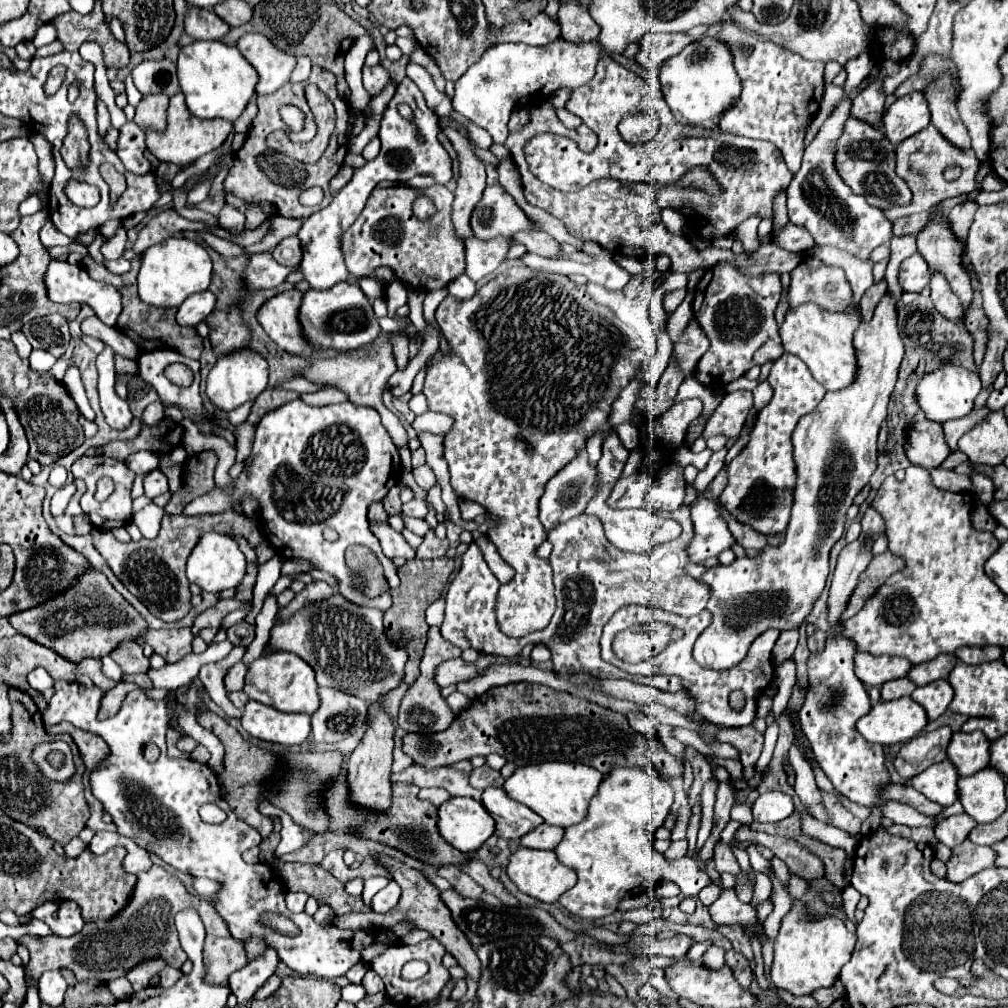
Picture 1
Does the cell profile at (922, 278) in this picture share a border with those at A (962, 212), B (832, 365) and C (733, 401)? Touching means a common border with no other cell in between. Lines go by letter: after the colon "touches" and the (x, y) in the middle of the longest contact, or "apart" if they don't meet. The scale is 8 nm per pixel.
A: apart
B: apart
C: apart

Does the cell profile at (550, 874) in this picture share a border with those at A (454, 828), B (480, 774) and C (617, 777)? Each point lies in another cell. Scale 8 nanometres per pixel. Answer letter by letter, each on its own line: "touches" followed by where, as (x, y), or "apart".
A: apart
B: apart
C: touches (569, 868)

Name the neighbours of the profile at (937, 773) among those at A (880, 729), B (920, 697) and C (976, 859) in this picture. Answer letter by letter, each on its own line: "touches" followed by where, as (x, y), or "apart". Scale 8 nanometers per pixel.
A: apart
B: apart
C: apart

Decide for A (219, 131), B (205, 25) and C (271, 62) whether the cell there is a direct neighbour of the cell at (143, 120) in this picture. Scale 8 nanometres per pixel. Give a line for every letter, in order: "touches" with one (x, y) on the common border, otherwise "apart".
A: touches (165, 121)
B: apart
C: apart

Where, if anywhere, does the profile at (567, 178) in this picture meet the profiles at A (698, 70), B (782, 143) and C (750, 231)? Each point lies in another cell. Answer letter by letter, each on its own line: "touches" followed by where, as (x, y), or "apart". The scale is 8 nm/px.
A: touches (671, 111)
B: touches (766, 141)
C: touches (746, 218)

